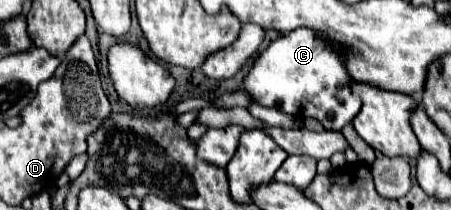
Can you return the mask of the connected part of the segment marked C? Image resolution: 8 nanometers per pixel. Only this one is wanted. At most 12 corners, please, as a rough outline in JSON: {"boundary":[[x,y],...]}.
{"boundary":[[296,28],[254,62],[254,102],[342,130],[362,102],[344,52]]}

